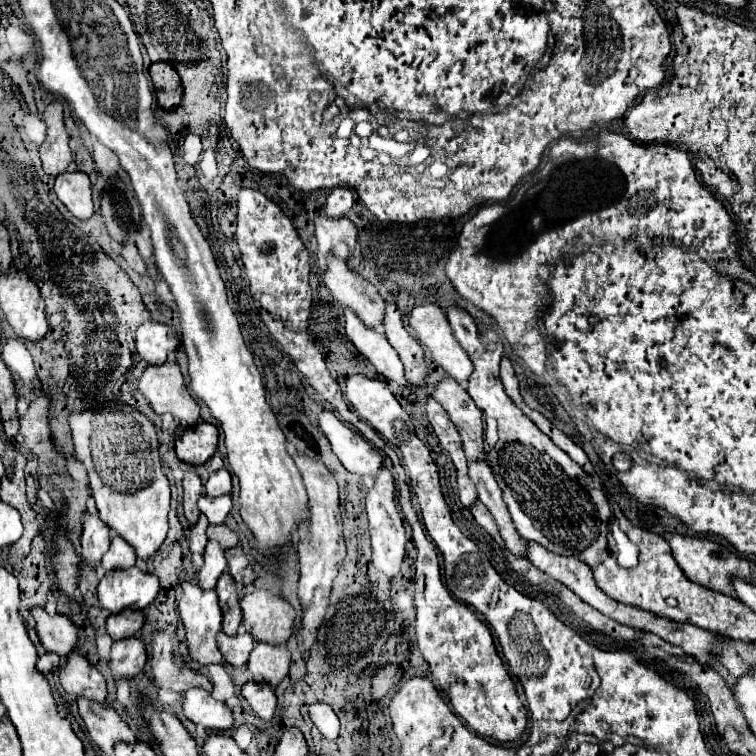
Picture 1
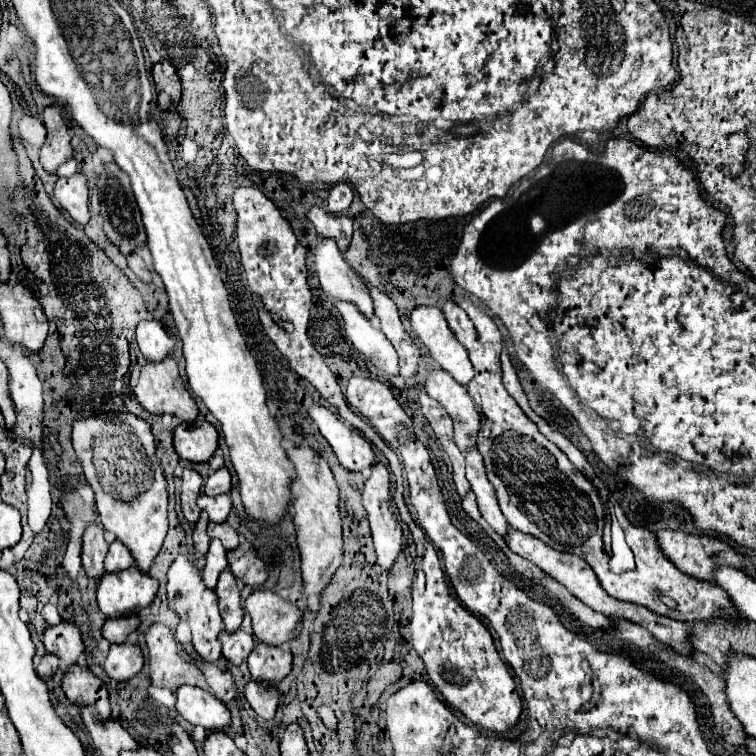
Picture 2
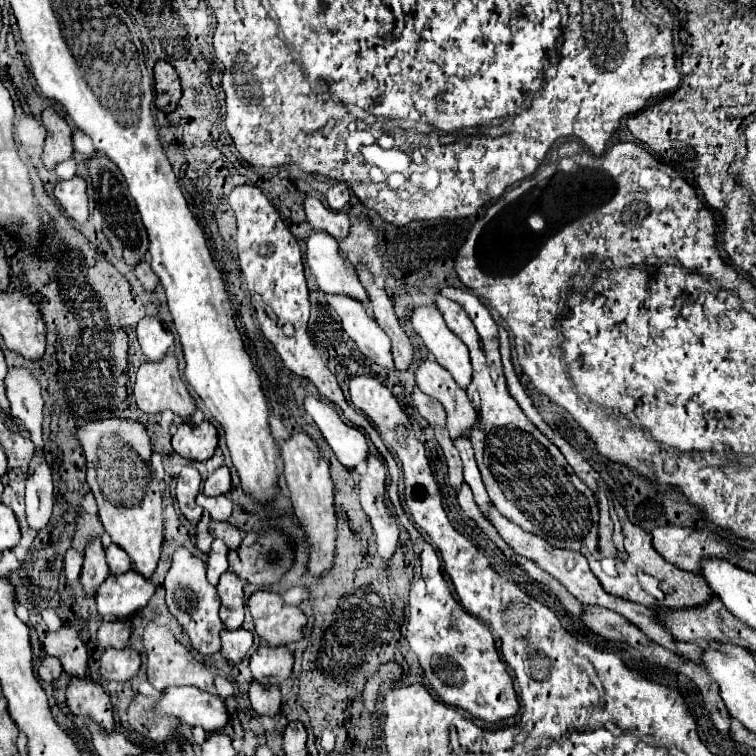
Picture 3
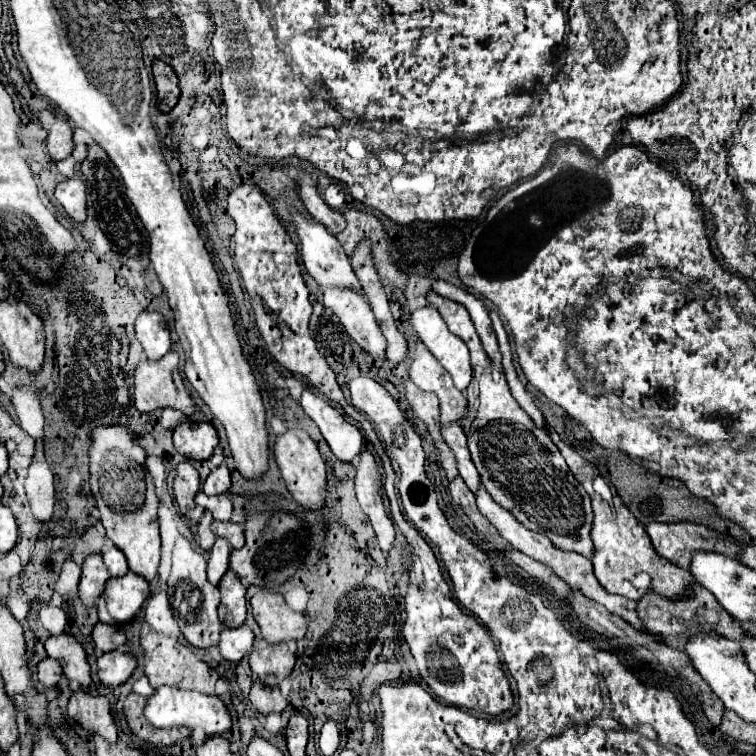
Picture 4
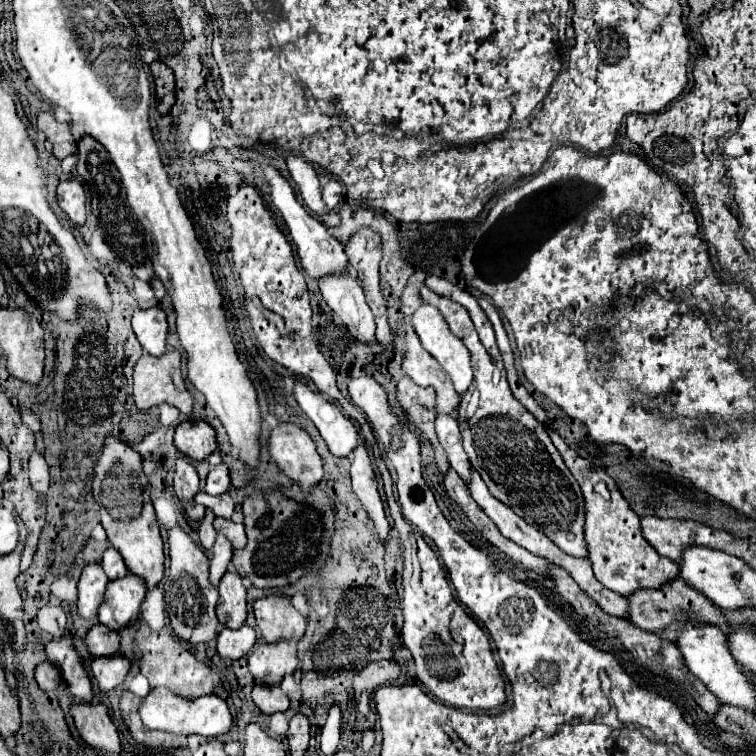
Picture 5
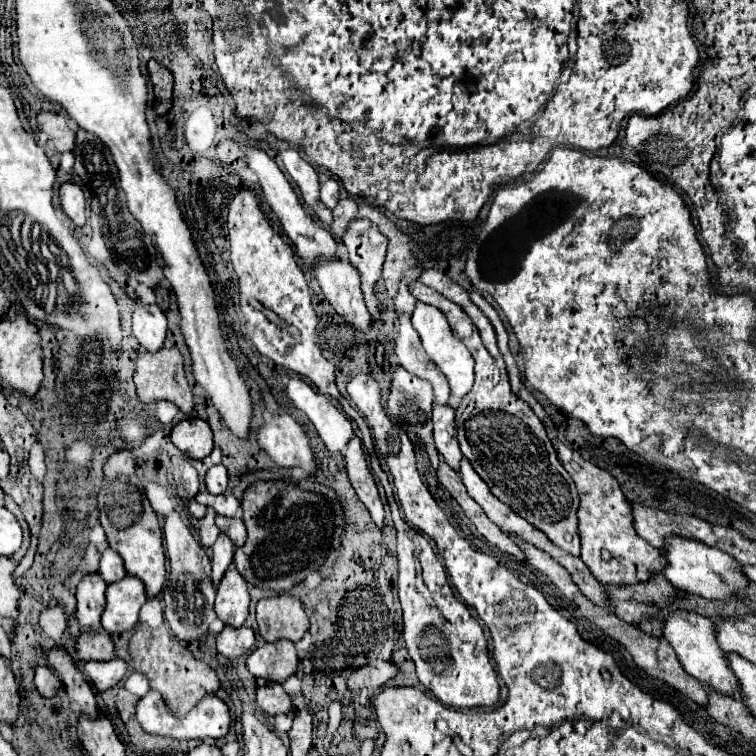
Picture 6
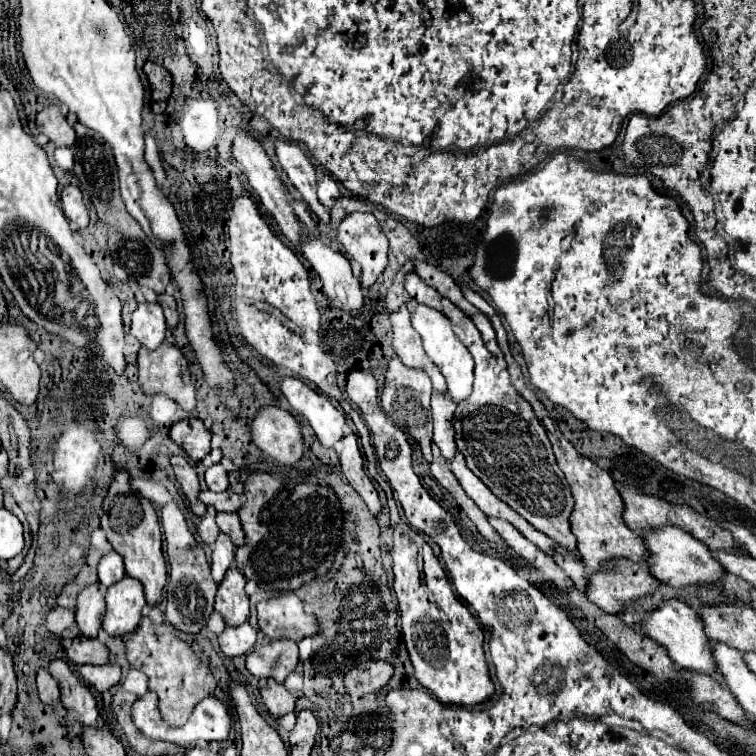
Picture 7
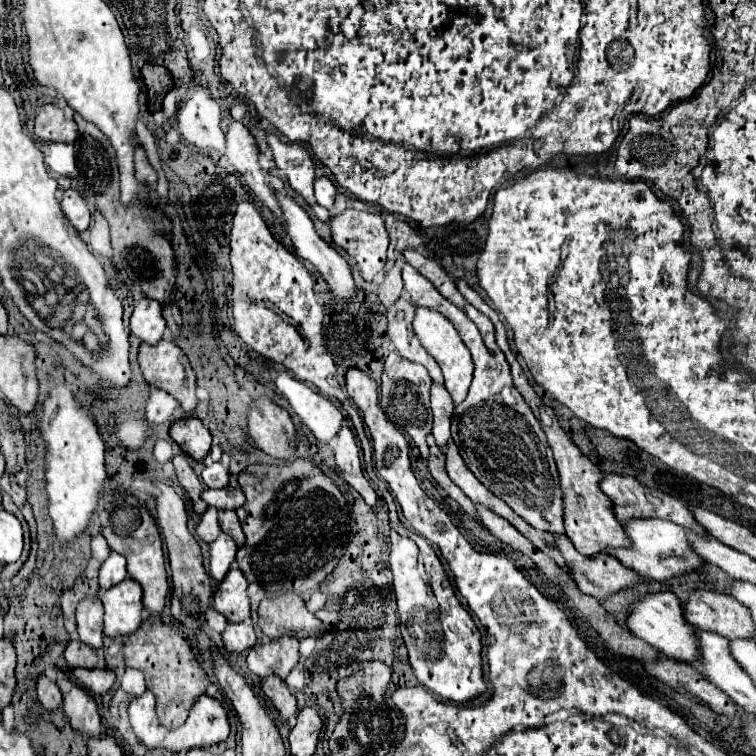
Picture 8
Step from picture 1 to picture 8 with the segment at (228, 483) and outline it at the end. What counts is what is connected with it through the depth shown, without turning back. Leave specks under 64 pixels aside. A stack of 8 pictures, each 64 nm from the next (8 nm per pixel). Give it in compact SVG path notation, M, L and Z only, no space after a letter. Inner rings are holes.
M220 462L204 468L202 478L208 488L226 488L228 486L228 470Z

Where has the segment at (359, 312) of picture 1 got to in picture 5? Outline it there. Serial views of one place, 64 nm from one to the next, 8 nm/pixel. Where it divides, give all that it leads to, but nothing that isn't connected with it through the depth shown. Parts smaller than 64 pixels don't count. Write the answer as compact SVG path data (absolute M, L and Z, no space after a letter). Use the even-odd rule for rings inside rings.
M270 166L264 168L264 178L270 186L270 196L272 196L272 202L274 206L280 210L280 214L284 216L286 224L288 224L288 230L290 230L290 236L298 248L298 256L300 256L300 262L302 262L302 268L306 270L308 276L312 276L314 280L320 280L324 276L334 276L334 274L344 274L344 272L350 272L348 268L348 258L344 254L344 246L328 234L328 228L324 224L320 224L320 220L312 218L304 208L302 204L296 202L296 196L290 188L290 184Z

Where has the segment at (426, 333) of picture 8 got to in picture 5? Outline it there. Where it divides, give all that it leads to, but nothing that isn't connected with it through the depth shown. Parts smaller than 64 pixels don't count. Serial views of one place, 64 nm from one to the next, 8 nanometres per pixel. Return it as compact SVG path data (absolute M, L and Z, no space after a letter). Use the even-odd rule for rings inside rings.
M422 304L412 314L412 326L422 346L450 374L456 392L464 394L474 380L470 366L470 352L464 346L464 342L450 332L442 314L430 304Z

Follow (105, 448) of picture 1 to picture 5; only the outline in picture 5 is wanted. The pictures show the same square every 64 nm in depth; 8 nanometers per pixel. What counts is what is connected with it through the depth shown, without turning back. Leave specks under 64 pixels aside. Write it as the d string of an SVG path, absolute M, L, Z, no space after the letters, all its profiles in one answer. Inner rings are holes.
M108 434L102 452L94 462L94 498L100 500L100 520L112 546L122 554L128 570L146 580L146 586L156 586L164 576L164 552L158 520L154 514L150 484L142 470L142 456L118 436Z

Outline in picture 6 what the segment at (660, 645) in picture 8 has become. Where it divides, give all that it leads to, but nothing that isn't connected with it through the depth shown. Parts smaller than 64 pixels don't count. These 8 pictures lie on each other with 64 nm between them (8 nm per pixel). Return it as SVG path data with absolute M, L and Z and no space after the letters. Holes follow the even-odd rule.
M676 610L672 612L664 622L664 638L670 642L670 646L676 650L680 664L684 670L704 682L706 686L714 688L720 694L728 694L732 698L740 696L740 686L736 676L732 676L732 670L728 668L728 662L724 660L724 650L716 642L716 624L710 618L698 616L694 612Z

